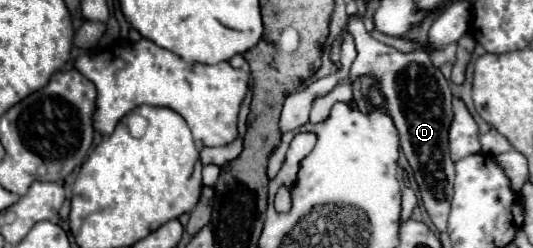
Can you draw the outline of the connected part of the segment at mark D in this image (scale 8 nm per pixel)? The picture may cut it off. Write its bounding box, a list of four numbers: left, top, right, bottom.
[347,19,455,231]

